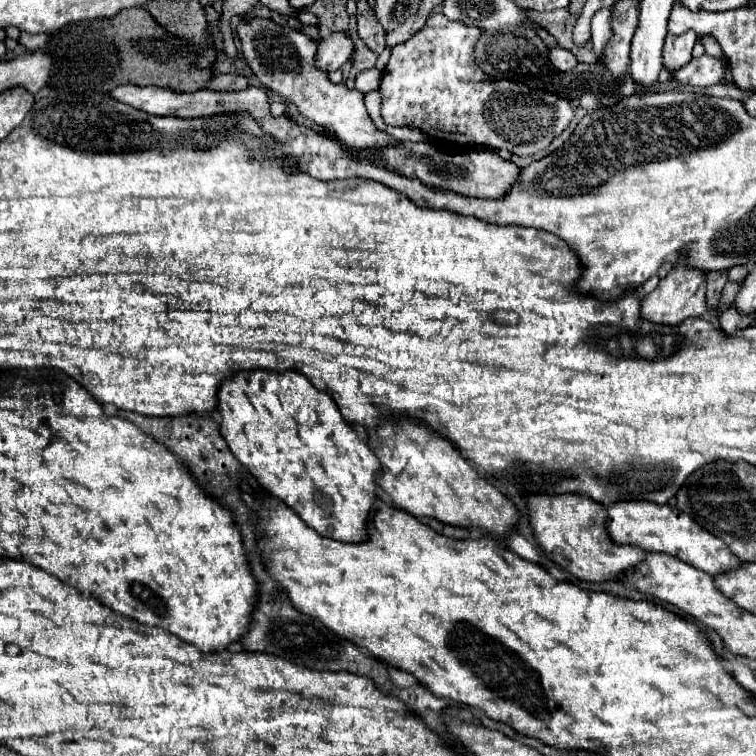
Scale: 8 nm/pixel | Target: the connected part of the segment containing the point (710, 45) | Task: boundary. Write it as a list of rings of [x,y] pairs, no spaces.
[[[703,35],[703,37],[699,37],[699,41],[703,43],[703,47],[705,47],[705,53],[707,55],[713,55],[713,57],[719,57],[723,51],[721,51],[721,47],[719,47],[719,43],[717,41],[713,41],[711,39],[711,35]]]

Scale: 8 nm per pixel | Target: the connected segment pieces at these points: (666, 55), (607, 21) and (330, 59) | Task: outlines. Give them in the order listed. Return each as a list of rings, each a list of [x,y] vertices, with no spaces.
[[[687,31],[679,37],[667,35],[665,39],[665,47],[663,47],[663,65],[669,73],[681,69],[685,63],[689,63],[691,59],[691,49],[697,41],[697,33],[695,31]]]
[[[601,9],[595,13],[591,19],[591,31],[593,31],[593,53],[597,59],[605,53],[605,47],[609,39],[613,39],[613,29],[611,29],[611,9]]]
[[[331,33],[329,37],[319,41],[317,49],[317,67],[323,71],[335,71],[343,63],[347,63],[355,53],[355,43],[353,39],[345,33]]]

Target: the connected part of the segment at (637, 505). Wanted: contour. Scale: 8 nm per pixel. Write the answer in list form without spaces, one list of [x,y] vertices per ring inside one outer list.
[[[645,501],[613,503],[607,507],[605,529],[615,543],[637,545],[643,551],[651,551],[651,553],[669,553],[681,559],[683,563],[689,563],[701,571],[707,571],[709,575],[731,571],[733,567],[739,567],[739,563],[743,563],[729,551],[729,547],[721,539],[717,539],[715,535],[709,535],[709,531],[699,527],[689,515],[669,505],[657,505],[657,503],[645,503]]]

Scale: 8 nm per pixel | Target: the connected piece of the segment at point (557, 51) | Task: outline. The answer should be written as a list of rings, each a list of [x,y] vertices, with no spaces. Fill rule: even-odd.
[[[553,47],[553,49],[549,49],[549,59],[551,59],[551,63],[553,63],[557,69],[575,69],[575,65],[579,63],[577,57],[575,57],[571,51],[563,49],[563,47]]]

